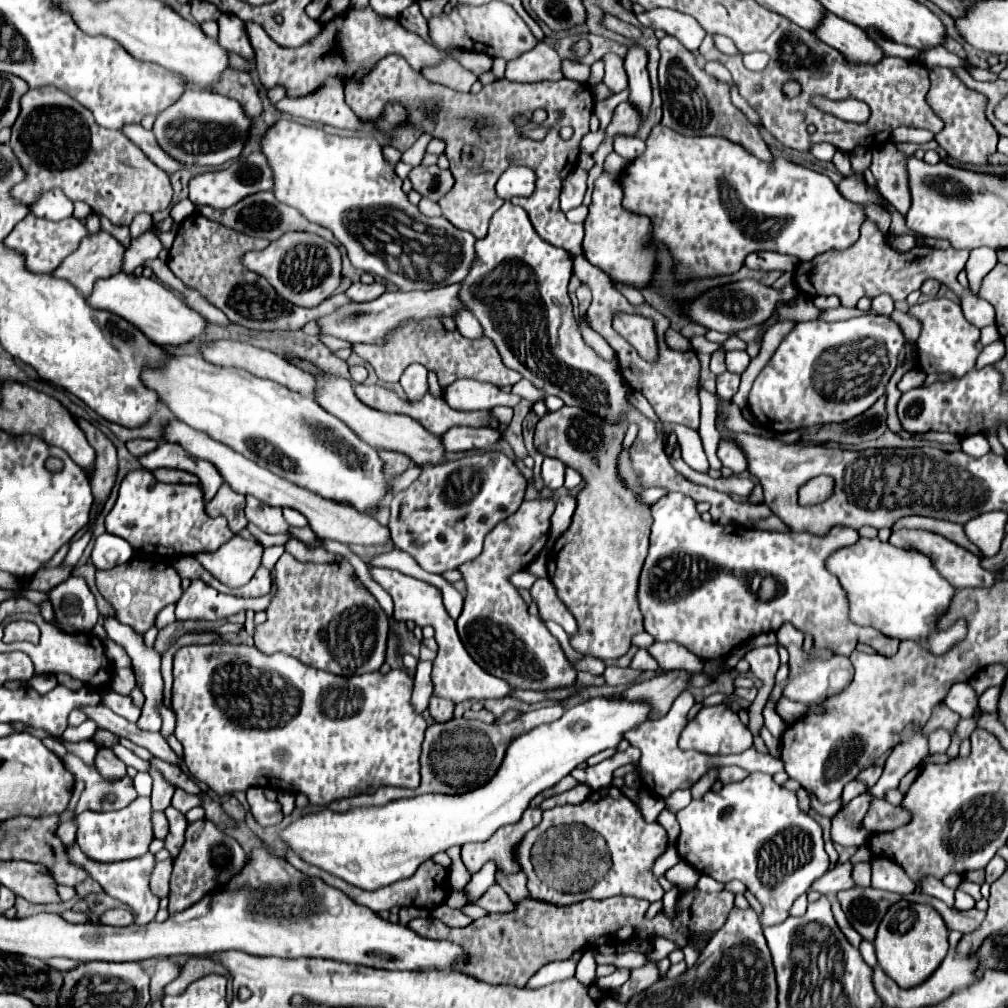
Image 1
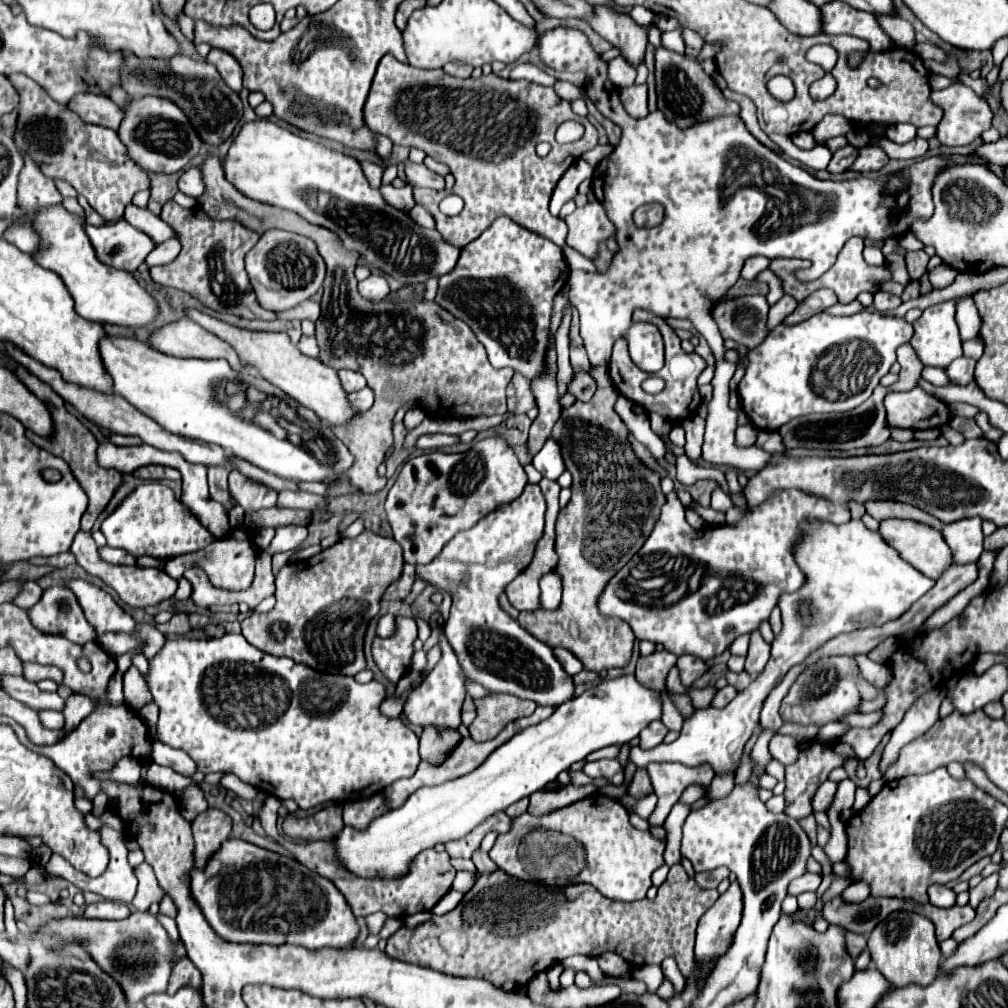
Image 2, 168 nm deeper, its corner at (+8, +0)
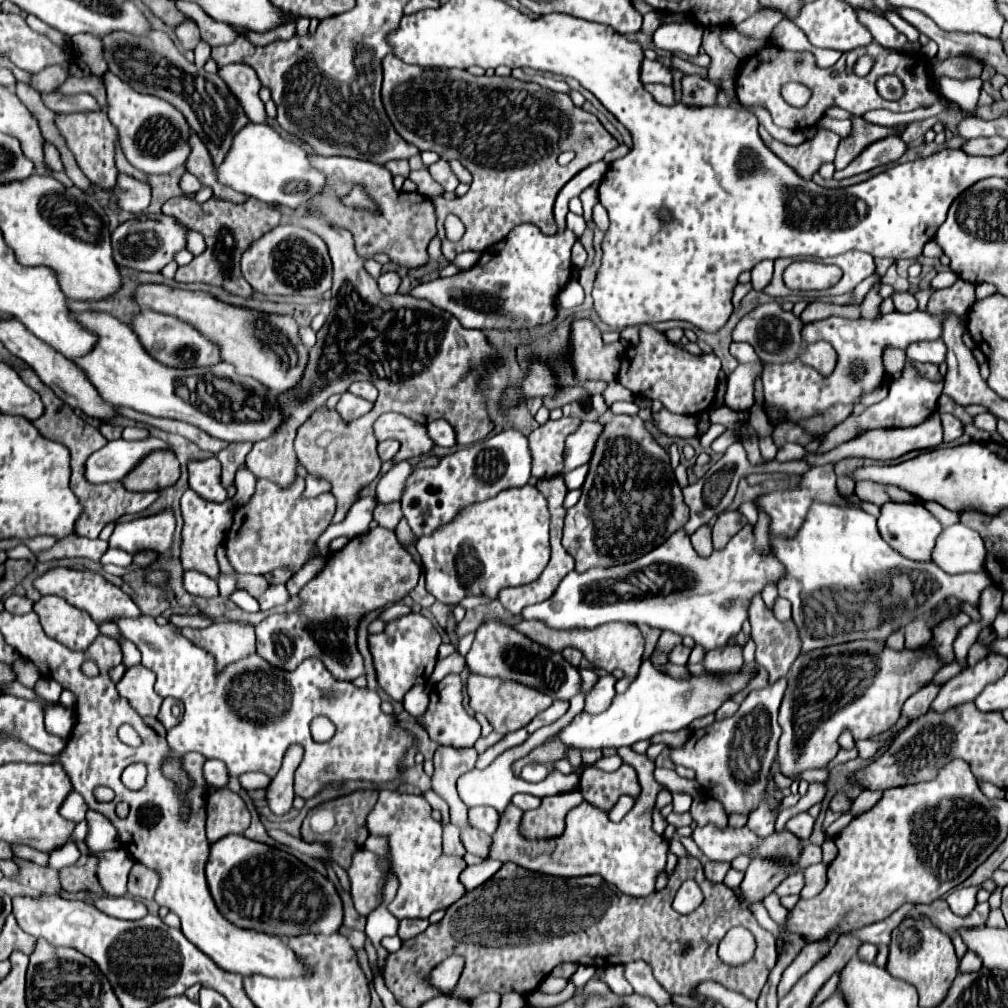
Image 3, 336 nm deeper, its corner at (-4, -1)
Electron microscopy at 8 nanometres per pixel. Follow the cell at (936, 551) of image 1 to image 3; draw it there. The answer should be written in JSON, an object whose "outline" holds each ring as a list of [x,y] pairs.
{"outline":[[[889,501],[881,507],[881,515],[877,521],[881,537],[901,555],[915,561],[931,561],[931,549],[935,547],[935,539],[943,531],[939,521],[919,503],[895,503]]]}

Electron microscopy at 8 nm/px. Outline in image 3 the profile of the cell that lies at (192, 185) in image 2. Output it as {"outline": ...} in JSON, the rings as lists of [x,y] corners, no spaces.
{"outline":[[[183,173],[181,179],[179,179],[179,189],[181,189],[185,195],[193,195],[193,193],[197,193],[197,191],[201,189],[201,183],[199,183],[199,179],[197,179],[195,175]]]}

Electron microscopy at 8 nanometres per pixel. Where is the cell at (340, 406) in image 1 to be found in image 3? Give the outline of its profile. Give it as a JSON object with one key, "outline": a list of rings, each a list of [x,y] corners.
{"outline":[[[157,283],[137,285],[133,299],[143,309],[179,317],[189,325],[197,327],[199,333],[203,333],[209,341],[215,339],[215,343],[219,345],[221,361],[231,363],[239,375],[253,377],[271,391],[283,393],[285,389],[295,387],[303,377],[307,365],[307,349],[301,345],[301,339],[297,335],[299,327],[295,319],[289,315],[235,307],[219,301],[215,295],[207,291],[173,289]]]}

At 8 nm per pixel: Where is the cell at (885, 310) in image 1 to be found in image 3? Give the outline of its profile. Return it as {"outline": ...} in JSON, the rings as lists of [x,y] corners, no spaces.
{"outline":[[[897,293],[893,297],[893,303],[895,303],[895,309],[903,311],[903,313],[909,313],[909,311],[917,309],[917,301],[915,301],[915,297],[911,293]]]}

